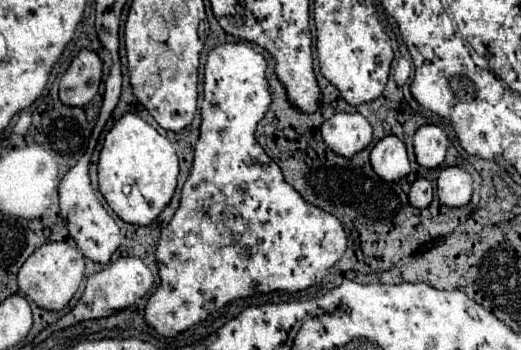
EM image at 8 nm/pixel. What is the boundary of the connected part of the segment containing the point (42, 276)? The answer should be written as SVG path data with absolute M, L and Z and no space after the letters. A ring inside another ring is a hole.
M49 242L37 248L21 266L19 270L19 288L21 292L31 298L39 308L45 310L63 310L73 294L77 292L81 280L83 280L83 270L85 262L83 256L69 246L67 242Z

